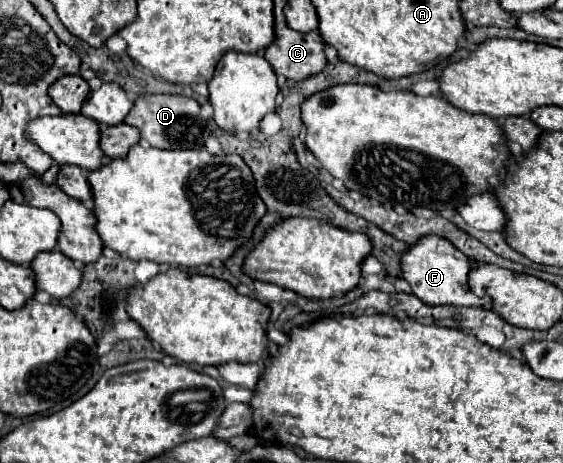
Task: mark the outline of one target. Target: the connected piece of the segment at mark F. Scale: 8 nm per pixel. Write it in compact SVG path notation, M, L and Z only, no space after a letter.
M438 235L422 237L414 247L410 247L406 251L406 255L402 255L402 277L412 285L412 293L420 301L424 301L428 305L492 307L490 297L476 297L470 291L470 287L466 283L470 269L472 269L472 261L466 259L466 255L462 255L460 251L456 251L456 247L452 243L446 243L446 239L442 239Z

